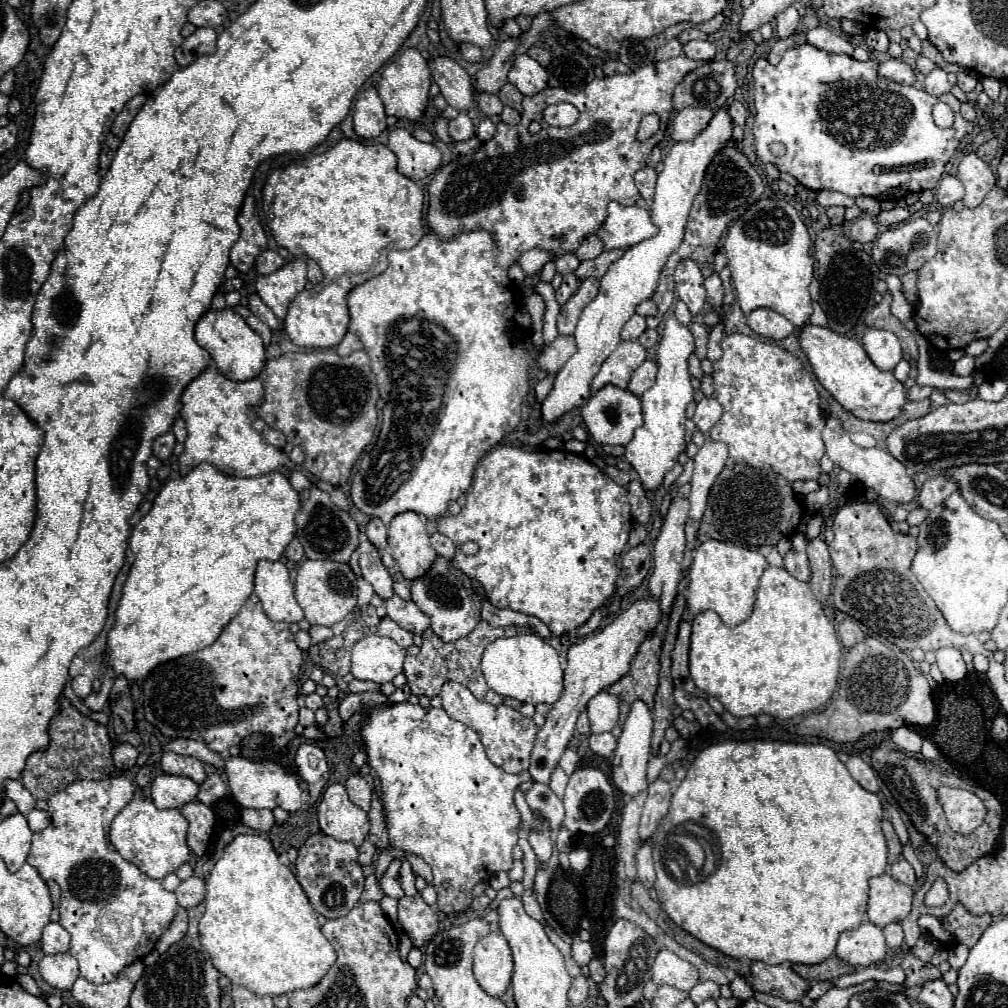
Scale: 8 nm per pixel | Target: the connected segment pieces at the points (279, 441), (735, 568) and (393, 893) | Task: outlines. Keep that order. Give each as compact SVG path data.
M266 429L266 431L262 433L262 439L264 439L268 445L274 445L274 447L278 447L278 449L282 449L282 447L286 445L284 435L282 435L280 431L276 431L276 429Z
M716 539L704 541L690 565L688 577L688 609L690 613L698 615L700 611L716 611L720 615L720 619L726 625L738 625L744 619L748 619L748 615L752 613L754 601L756 601L756 591L758 591L758 581L764 573L764 569L768 567L768 561L764 559L764 555L760 555L754 549L746 549L746 547L738 547L732 543L722 543Z
M394 859L394 861L390 863L390 867L386 869L384 877L378 879L378 885L380 885L380 889L384 891L384 895L394 897L394 899L400 899L400 897L404 895L404 891L402 891L402 887L400 887L400 879L398 879L400 873L398 873L398 871L400 871L400 861Z

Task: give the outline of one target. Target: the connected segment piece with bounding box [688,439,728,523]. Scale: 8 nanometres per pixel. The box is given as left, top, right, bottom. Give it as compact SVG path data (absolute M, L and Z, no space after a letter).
M706 441L704 447L698 449L694 457L694 475L692 475L692 491L690 491L690 517L698 523L706 511L708 493L714 485L716 477L724 469L728 459L728 447L720 441Z

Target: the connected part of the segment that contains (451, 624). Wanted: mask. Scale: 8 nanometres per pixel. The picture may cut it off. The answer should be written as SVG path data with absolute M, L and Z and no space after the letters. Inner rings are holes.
M438 557L422 577L414 579L410 583L410 589L412 589L412 601L430 617L432 631L442 641L456 641L460 637L466 637L480 621L482 601L474 593L470 577L466 577L460 569L454 567L452 561L444 557Z

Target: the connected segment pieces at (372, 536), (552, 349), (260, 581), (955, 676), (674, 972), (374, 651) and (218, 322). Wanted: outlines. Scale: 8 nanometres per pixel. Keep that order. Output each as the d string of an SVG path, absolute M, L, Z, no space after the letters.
M370 519L368 521L368 525L366 525L366 533L368 533L368 539L378 547L378 549L382 549L382 547L386 547L388 545L388 529L386 529L386 525L380 521L380 519Z
M558 335L550 345L544 347L544 351L538 357L538 367L546 369L548 373L558 373L564 363L576 353L576 341L568 335Z
M260 561L254 577L254 593L258 595L266 615L272 621L300 623L304 619L302 607L294 597L290 573L280 561Z
M942 647L936 651L936 665L940 667L946 681L960 681L966 675L966 663L956 647Z
M664 949L652 965L652 981L656 985L672 985L676 989L690 991L698 983L698 969Z
M368 635L352 649L352 675L374 683L388 683L400 671L406 651L388 637Z
M220 309L220 311L208 311L202 315L202 319L196 323L196 341L200 347L204 347L212 359L218 365L218 371L232 379L232 381L248 381L262 373L266 365L266 349L248 323L240 315L236 315L232 309Z

